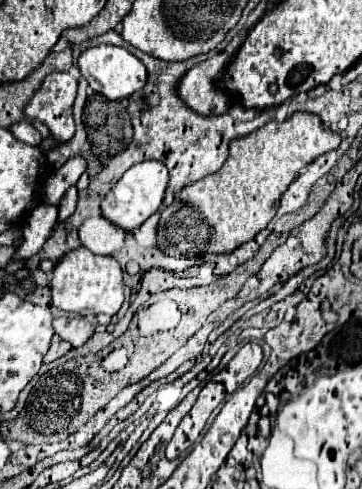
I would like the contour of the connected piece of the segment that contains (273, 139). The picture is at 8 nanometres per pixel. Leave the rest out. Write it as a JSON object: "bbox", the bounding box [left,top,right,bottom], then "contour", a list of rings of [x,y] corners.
{"bbox":[158,112,340,256],"contour":[[[294,112],[292,118],[286,118],[282,124],[272,120],[266,126],[258,128],[256,132],[232,140],[228,162],[216,174],[210,174],[194,184],[184,186],[174,196],[174,202],[168,208],[164,208],[158,224],[158,246],[168,254],[180,254],[180,256],[226,254],[236,250],[238,246],[250,242],[274,218],[280,206],[280,196],[298,176],[298,172],[306,164],[316,160],[320,154],[336,150],[338,146],[340,146],[340,134],[334,134],[332,130],[324,128],[320,118],[308,112]]]}

